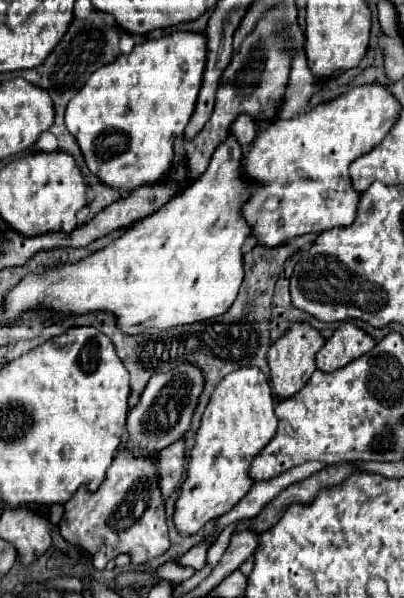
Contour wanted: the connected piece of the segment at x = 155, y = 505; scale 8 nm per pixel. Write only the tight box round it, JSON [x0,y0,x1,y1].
[59,449,169,571]

